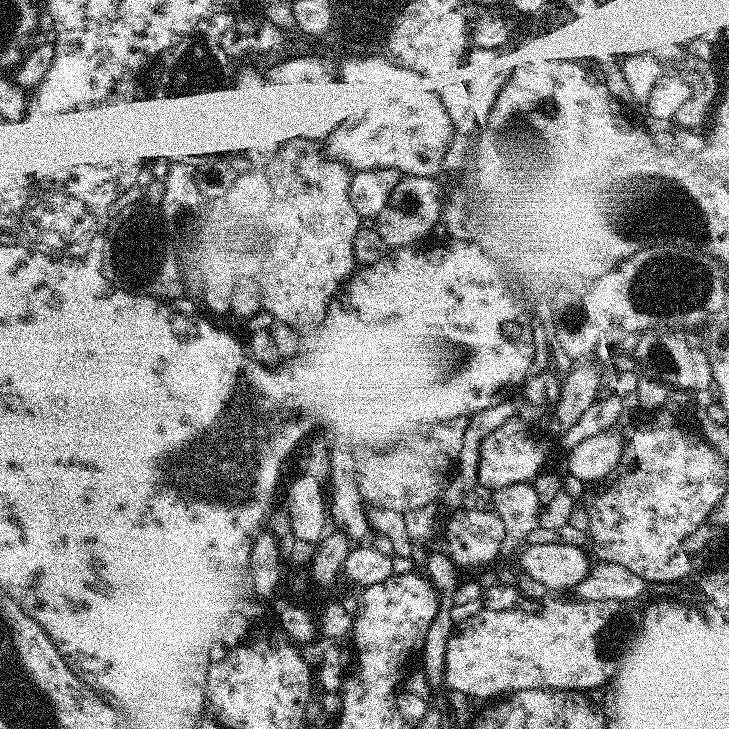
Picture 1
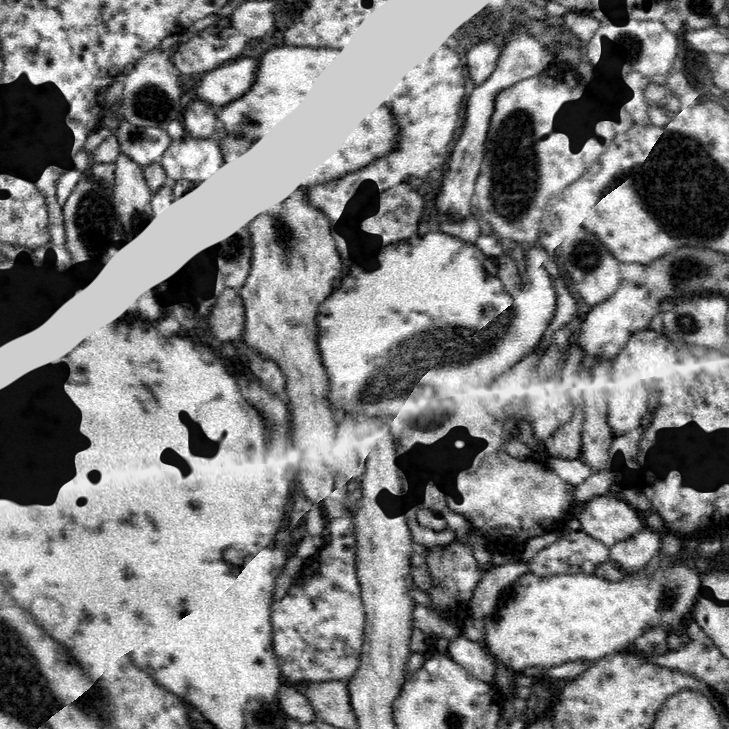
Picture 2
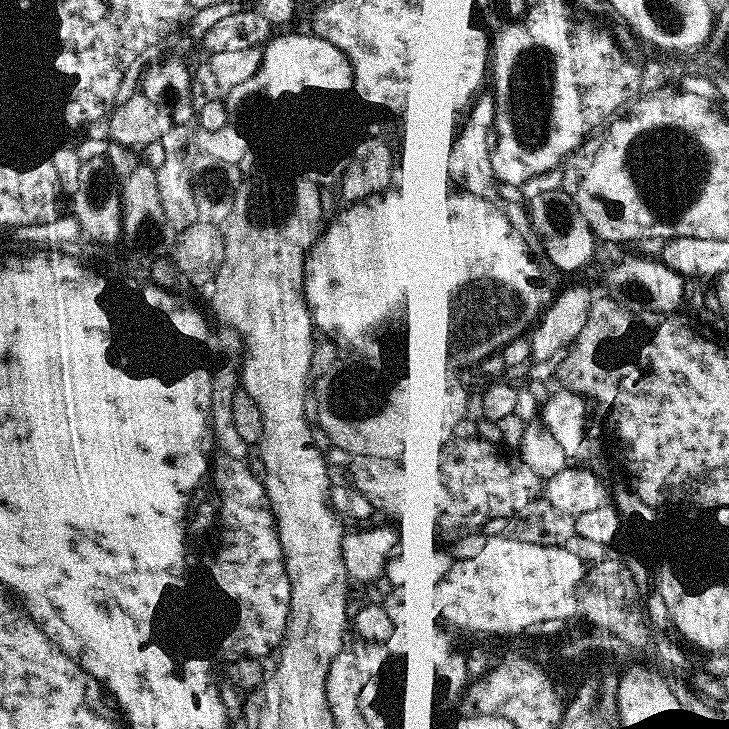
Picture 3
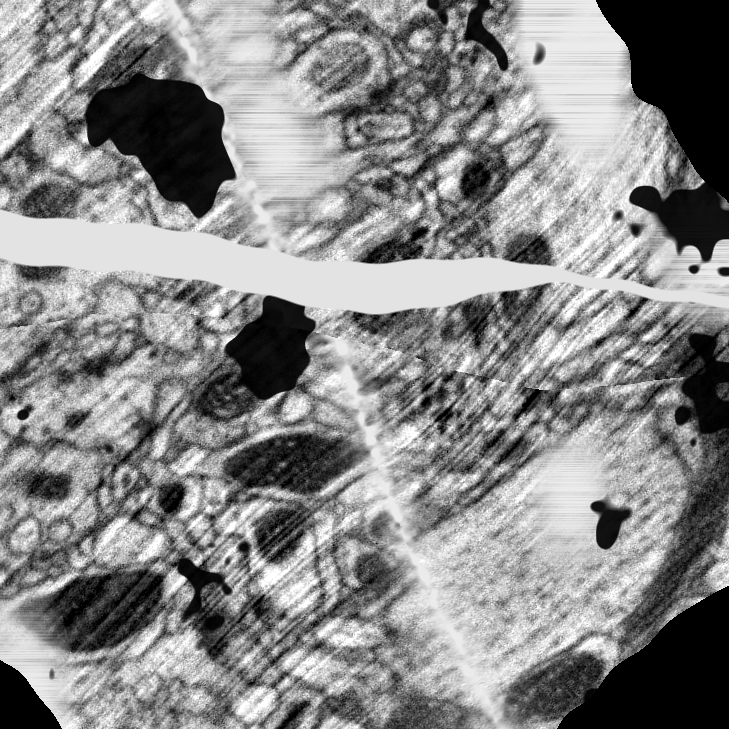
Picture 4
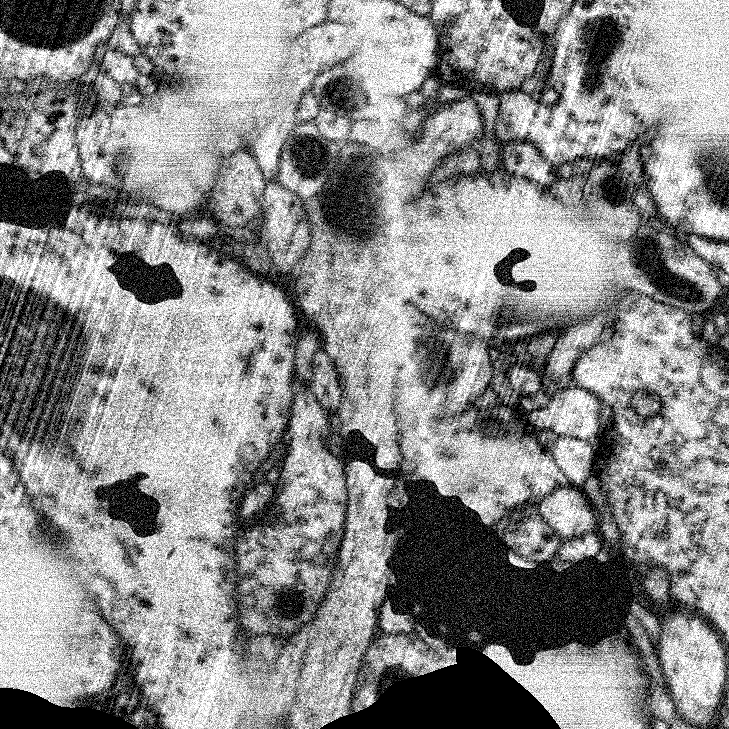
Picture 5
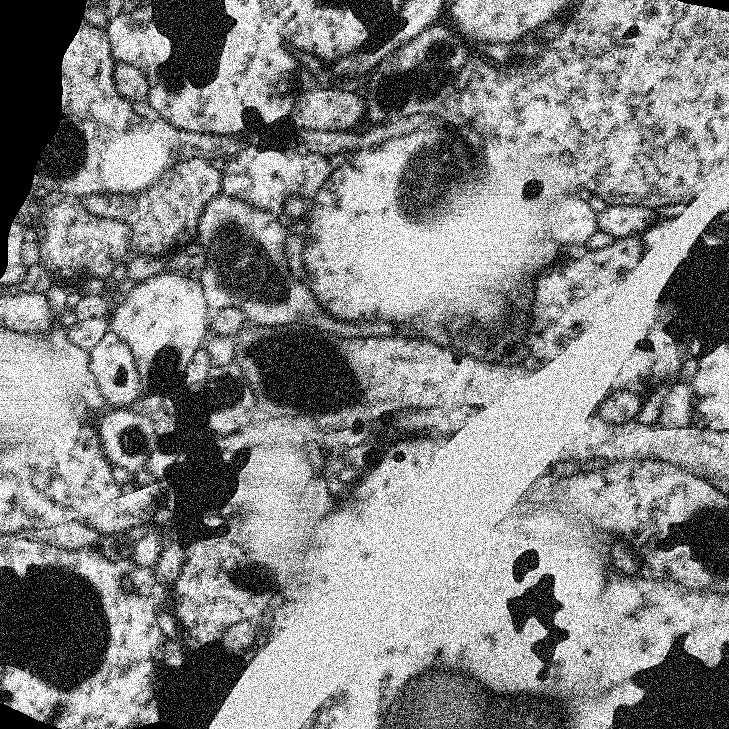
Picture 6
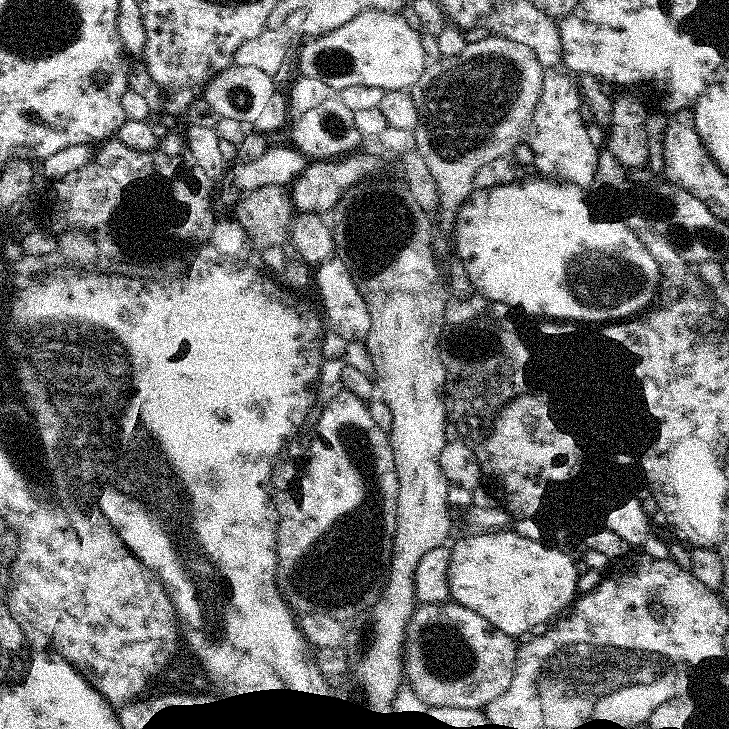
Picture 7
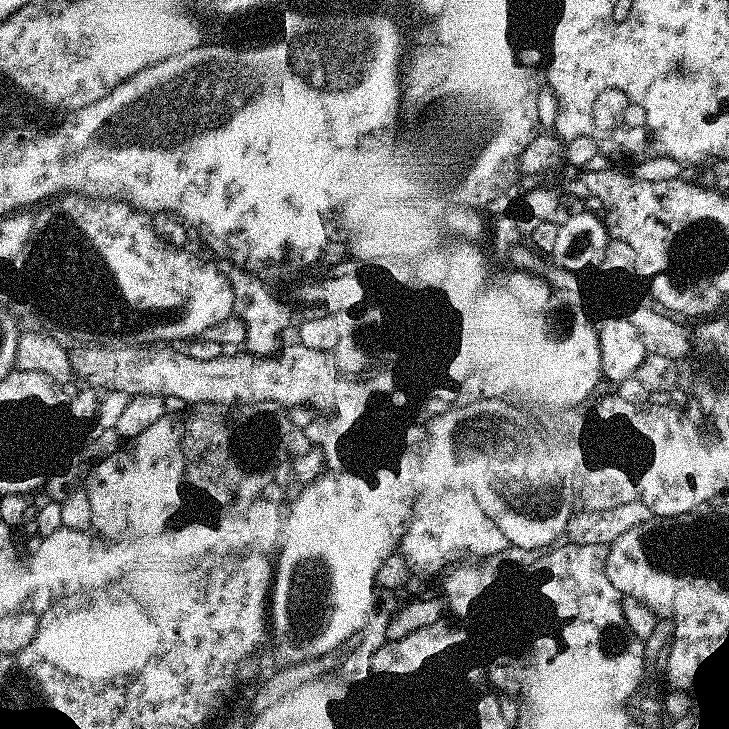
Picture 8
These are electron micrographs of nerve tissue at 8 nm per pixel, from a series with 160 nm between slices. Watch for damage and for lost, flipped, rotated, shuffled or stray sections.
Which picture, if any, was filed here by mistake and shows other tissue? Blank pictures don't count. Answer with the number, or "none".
4

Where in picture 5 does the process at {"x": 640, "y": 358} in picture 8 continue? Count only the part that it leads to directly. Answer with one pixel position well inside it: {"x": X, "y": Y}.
{"x": 317, "y": 50}

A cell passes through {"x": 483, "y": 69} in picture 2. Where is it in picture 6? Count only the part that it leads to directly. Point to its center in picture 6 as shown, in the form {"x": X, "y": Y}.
{"x": 132, "y": 83}

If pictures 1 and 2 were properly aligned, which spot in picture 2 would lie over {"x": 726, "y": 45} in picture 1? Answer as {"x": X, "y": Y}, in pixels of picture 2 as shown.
{"x": 685, "y": 21}

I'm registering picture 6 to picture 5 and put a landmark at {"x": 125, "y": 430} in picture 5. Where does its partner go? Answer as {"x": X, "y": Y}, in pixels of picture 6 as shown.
{"x": 526, "y": 666}

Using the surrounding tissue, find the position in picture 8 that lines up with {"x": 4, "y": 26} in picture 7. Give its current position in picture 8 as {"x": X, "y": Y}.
{"x": 689, "y": 31}

